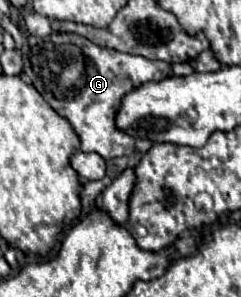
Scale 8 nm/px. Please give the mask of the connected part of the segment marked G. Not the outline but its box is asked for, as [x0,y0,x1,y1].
[21,31,171,159]

